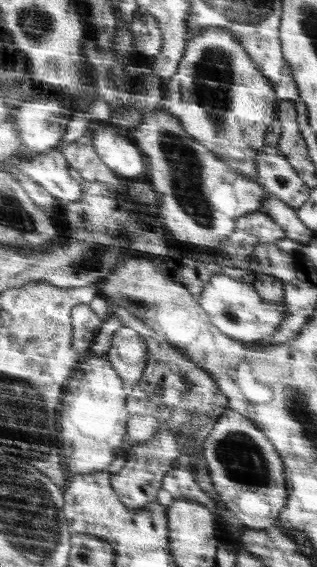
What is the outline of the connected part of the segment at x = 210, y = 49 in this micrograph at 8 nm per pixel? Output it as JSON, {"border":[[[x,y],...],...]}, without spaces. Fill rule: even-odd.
{"border":[[[212,26],[191,38],[178,73],[170,77],[164,95],[165,109],[180,117],[192,136],[239,173],[258,180],[257,159],[267,144],[266,135],[277,117],[275,107],[280,97],[270,78],[232,30]]]}

